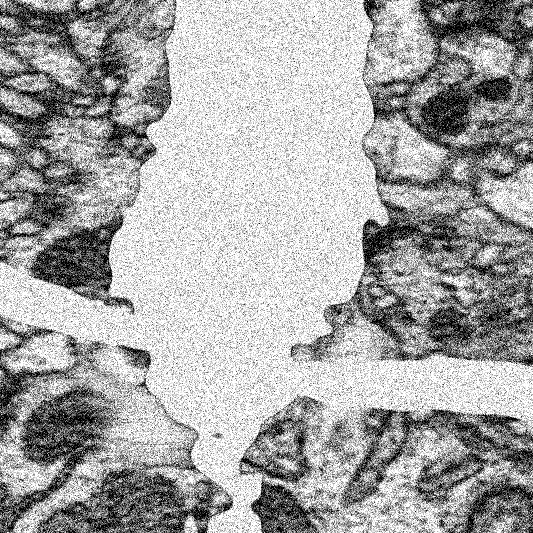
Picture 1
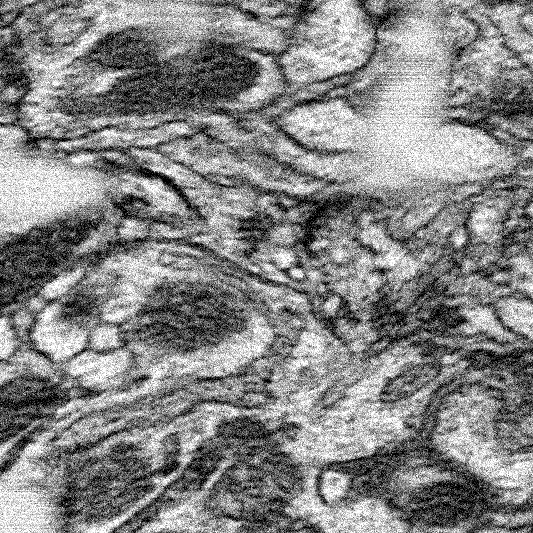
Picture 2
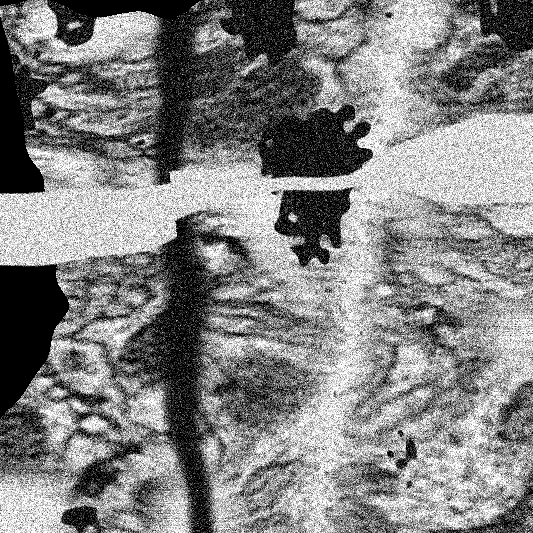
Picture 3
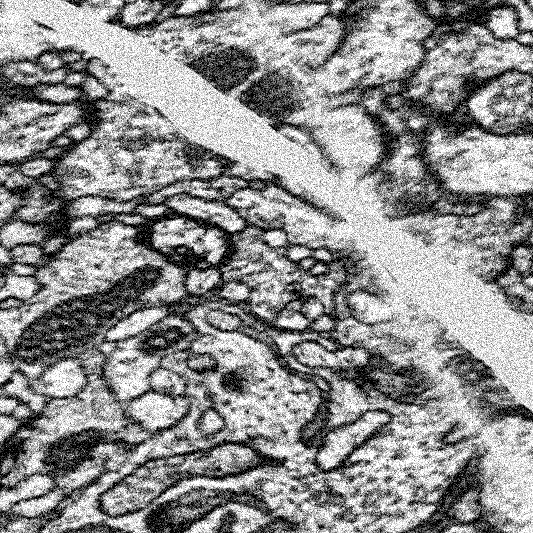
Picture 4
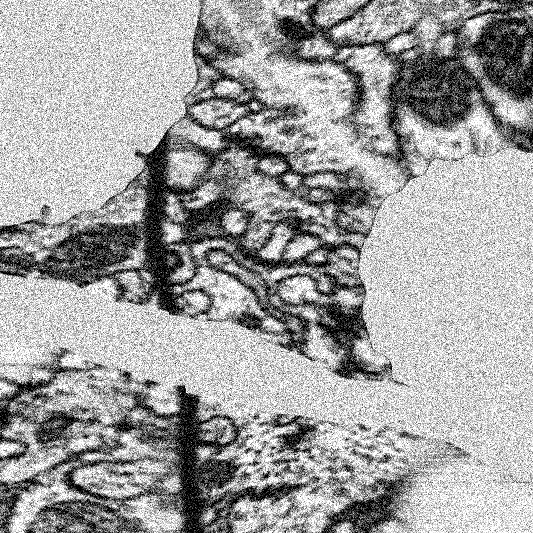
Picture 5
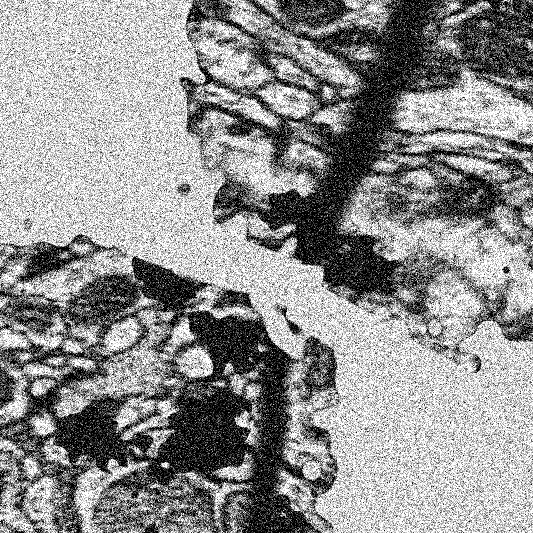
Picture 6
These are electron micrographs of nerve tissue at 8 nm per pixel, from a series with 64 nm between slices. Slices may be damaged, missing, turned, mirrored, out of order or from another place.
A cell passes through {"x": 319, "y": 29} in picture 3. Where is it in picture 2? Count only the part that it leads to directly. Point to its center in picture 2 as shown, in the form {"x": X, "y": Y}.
{"x": 221, "y": 22}

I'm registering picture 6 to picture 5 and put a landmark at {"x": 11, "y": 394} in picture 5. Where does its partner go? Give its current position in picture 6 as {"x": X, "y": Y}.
{"x": 53, "y": 380}

